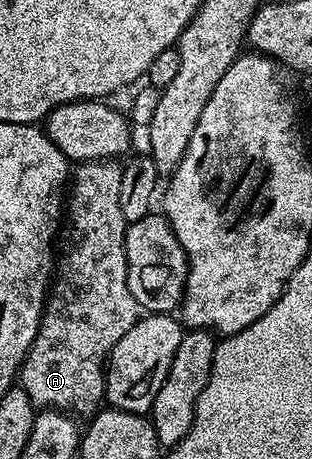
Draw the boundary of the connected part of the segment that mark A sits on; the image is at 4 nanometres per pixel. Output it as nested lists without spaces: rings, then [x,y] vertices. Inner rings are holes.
[[[95,159],[93,161],[82,161],[77,164],[72,175],[72,182],[68,187],[68,202],[64,207],[64,226],[60,231],[62,239],[62,251],[57,252],[56,266],[52,272],[52,282],[46,296],[46,306],[42,309],[42,320],[38,326],[34,340],[32,341],[26,359],[20,368],[20,386],[24,393],[28,393],[31,403],[38,409],[53,409],[73,413],[75,416],[86,415],[90,417],[99,410],[106,393],[106,376],[104,368],[110,351],[132,329],[132,325],[140,318],[140,308],[136,297],[132,297],[132,289],[128,289],[128,265],[126,264],[126,228],[128,226],[124,213],[120,213],[120,177],[122,176],[122,163],[113,159]]]

